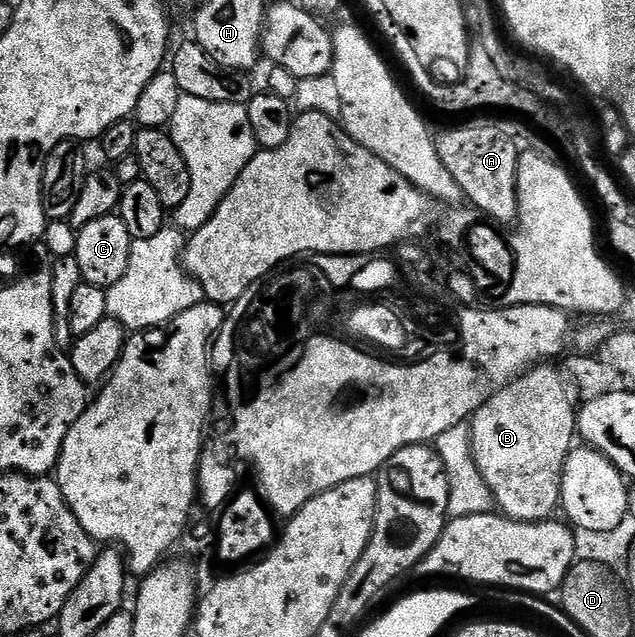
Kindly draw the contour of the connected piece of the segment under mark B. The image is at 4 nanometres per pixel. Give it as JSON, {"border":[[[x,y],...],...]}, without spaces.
{"border":[[[537,364],[525,370],[524,373],[513,380],[509,386],[498,391],[497,394],[495,394],[494,397],[477,412],[477,414],[473,414],[470,419],[473,459],[477,464],[478,472],[481,473],[482,480],[489,486],[495,509],[503,514],[504,517],[513,518],[519,522],[543,522],[551,519],[553,515],[555,515],[552,514],[555,510],[557,513],[558,507],[560,506],[560,481],[564,475],[564,465],[568,459],[568,453],[574,448],[575,442],[572,441],[577,441],[578,438],[578,431],[576,429],[576,415],[578,410],[575,405],[572,407],[573,395],[566,385],[565,375],[561,373],[561,371],[560,375],[552,366],[555,365]]]}

